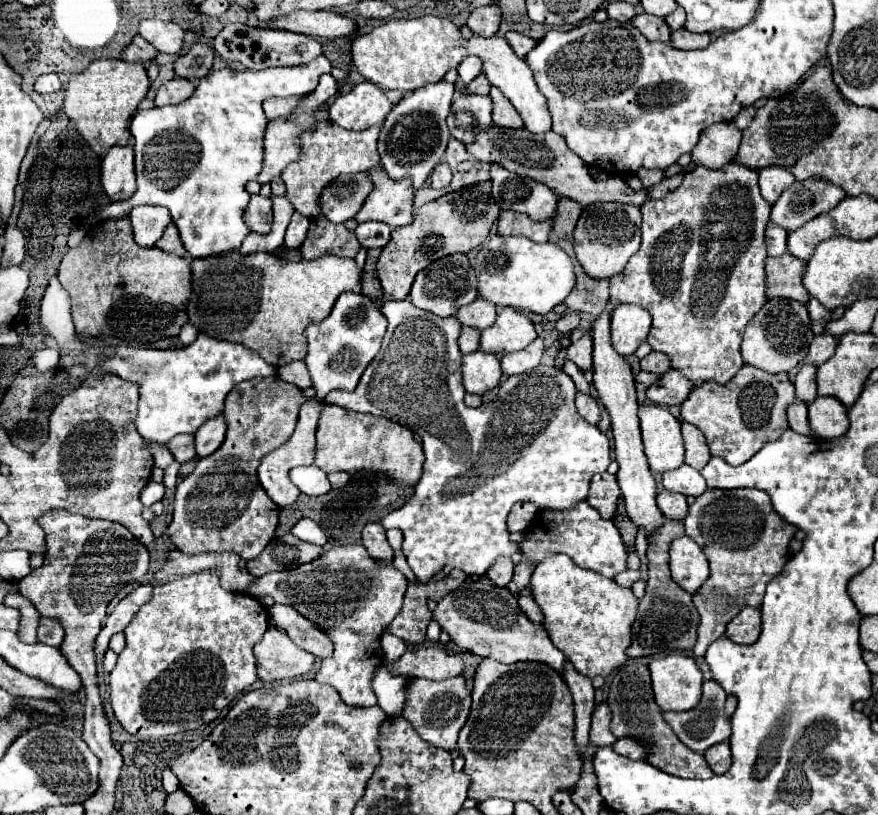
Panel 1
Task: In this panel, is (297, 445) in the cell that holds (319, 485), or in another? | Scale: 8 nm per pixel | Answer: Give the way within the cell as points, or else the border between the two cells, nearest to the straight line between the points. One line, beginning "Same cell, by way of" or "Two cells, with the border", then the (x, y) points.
Two cells, with the border (302, 496), (299, 488), (292, 483), (289, 472), (293, 467), (311, 466), (314, 464)

